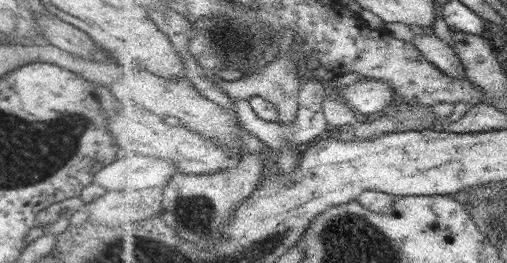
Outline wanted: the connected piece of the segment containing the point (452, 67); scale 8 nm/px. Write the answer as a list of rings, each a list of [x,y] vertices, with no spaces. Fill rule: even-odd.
[[[417,30],[417,34],[414,41],[425,54],[425,57],[428,57],[437,67],[440,67],[451,77],[468,78],[464,61],[451,44],[437,36],[424,34],[419,30]]]

